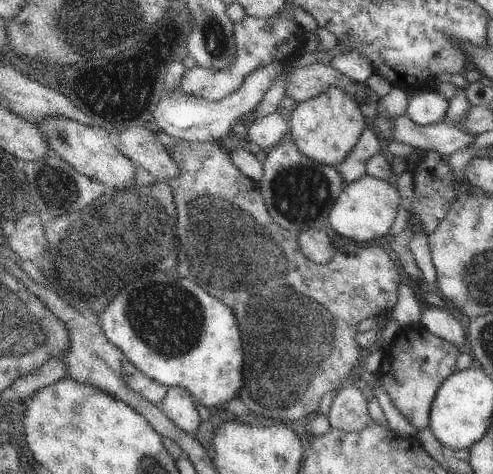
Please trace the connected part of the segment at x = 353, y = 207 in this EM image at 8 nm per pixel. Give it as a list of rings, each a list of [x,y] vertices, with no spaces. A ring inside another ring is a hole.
[[[366,174],[356,182],[344,186],[329,214],[328,228],[336,240],[343,238],[370,243],[376,238],[388,236],[400,202],[400,193],[394,182],[386,182]]]

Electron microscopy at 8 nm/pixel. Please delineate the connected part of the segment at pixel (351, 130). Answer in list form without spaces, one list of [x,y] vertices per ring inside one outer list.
[[[330,86],[322,94],[297,104],[288,119],[287,138],[298,146],[304,156],[326,166],[341,165],[354,150],[366,127],[358,100],[340,86]]]

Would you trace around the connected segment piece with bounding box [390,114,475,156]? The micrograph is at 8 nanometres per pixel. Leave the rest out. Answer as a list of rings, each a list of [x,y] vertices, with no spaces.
[[[406,114],[398,116],[390,128],[390,138],[402,144],[409,144],[422,151],[436,150],[449,156],[456,150],[464,150],[474,142],[475,136],[456,124],[431,124],[430,126],[414,124]]]

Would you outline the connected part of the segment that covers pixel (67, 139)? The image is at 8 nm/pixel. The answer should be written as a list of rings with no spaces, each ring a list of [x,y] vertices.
[[[48,116],[44,121],[31,120],[31,123],[44,135],[52,153],[61,156],[62,160],[66,160],[80,174],[101,182],[106,189],[122,190],[135,184],[136,170],[140,166],[117,150],[110,141],[108,132],[100,126],[80,124],[62,116]]]

